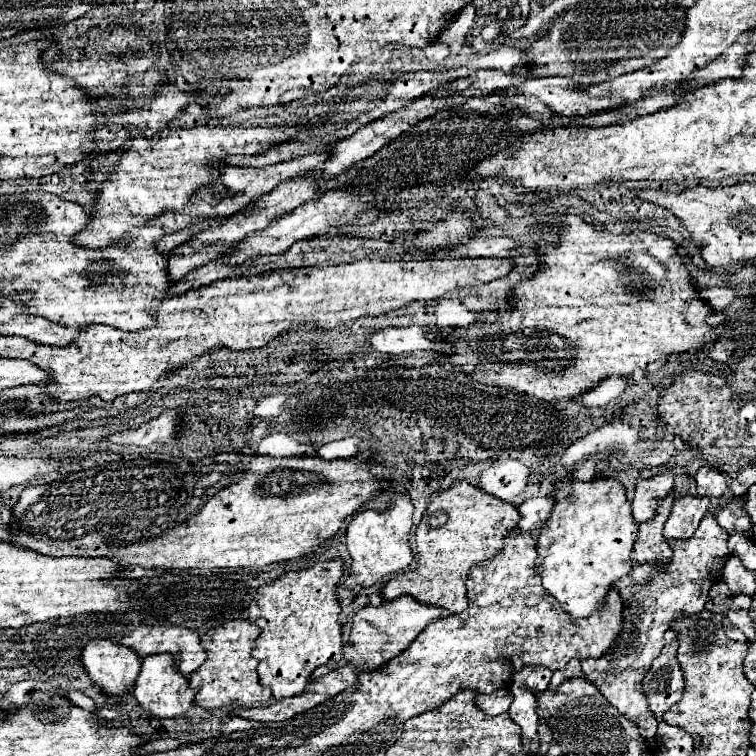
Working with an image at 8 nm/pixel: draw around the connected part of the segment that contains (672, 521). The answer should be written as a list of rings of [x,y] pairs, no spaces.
[[[691,495],[679,497],[673,503],[673,509],[665,523],[665,529],[663,529],[665,539],[667,541],[689,539],[695,533],[699,521],[705,517],[707,505],[709,505],[709,497],[691,497]]]

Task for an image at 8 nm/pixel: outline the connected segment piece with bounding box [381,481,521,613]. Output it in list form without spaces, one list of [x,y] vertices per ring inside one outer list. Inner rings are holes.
[[[455,481],[455,485],[431,499],[419,527],[415,529],[417,565],[411,571],[393,577],[381,591],[381,597],[393,601],[399,595],[411,595],[421,603],[443,607],[449,613],[465,611],[469,603],[465,591],[469,569],[497,557],[503,549],[505,537],[519,527],[519,521],[521,515],[513,505],[469,485],[467,481]]]

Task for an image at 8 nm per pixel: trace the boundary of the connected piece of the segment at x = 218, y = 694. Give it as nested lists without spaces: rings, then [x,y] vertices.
[[[231,621],[223,627],[211,629],[203,635],[203,647],[207,651],[207,659],[199,671],[189,677],[189,687],[197,693],[195,705],[207,711],[229,711],[245,705],[267,705],[271,701],[271,691],[259,685],[257,677],[257,659],[253,659],[251,651],[255,647],[259,631],[249,621]]]

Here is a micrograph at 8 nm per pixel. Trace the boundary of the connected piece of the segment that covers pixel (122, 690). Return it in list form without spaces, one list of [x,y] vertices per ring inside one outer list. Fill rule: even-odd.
[[[107,639],[89,641],[83,649],[81,663],[103,695],[123,697],[133,691],[135,679],[141,671],[141,659],[127,647],[115,645]]]

